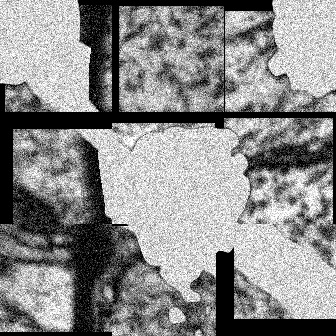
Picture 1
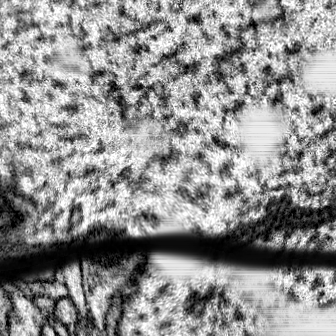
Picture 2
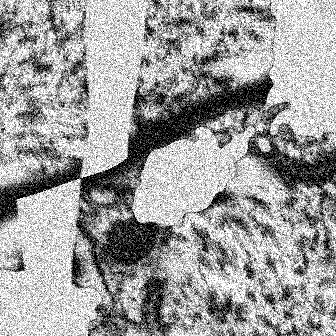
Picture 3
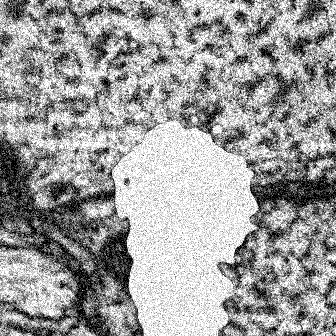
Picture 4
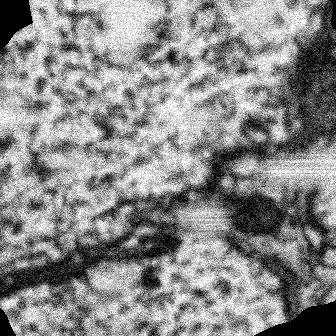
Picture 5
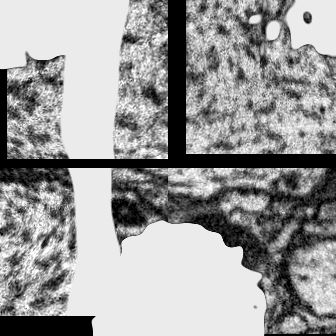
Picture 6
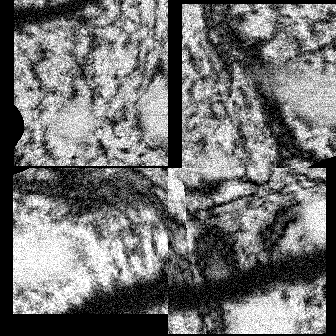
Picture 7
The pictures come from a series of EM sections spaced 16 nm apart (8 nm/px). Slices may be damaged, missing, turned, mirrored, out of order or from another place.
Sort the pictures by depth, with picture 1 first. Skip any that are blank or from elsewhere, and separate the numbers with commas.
1, 6, 4, 5, 7, 3, 2

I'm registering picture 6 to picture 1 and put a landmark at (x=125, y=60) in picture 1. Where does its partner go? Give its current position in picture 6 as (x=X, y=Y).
(x=240, y=44)

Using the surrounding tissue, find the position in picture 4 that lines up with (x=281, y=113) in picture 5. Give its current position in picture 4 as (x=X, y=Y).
(x=32, y=187)

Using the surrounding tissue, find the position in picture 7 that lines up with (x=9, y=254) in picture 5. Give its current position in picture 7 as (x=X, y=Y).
(x=249, y=128)

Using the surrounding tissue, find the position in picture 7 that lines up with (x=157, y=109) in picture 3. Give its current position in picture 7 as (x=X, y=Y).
(x=90, y=15)

